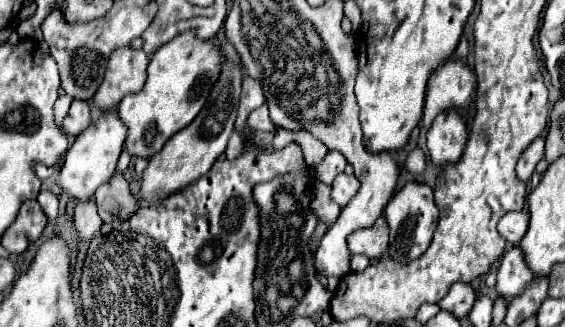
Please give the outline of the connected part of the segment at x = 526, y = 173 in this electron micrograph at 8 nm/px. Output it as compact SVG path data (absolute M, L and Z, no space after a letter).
M538 137L530 143L530 147L522 153L518 165L516 165L516 173L520 181L528 181L536 169L536 163L540 161L540 157L544 157L544 137Z

